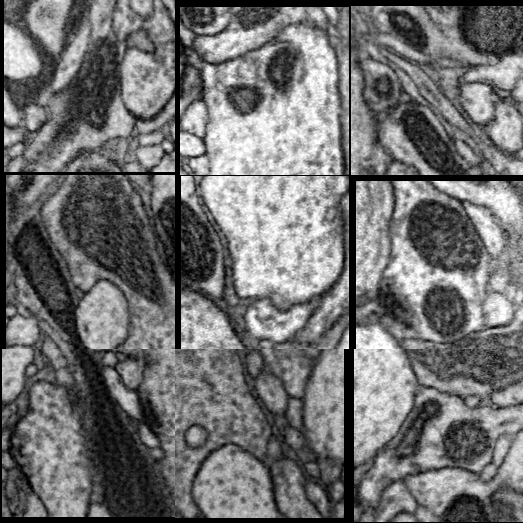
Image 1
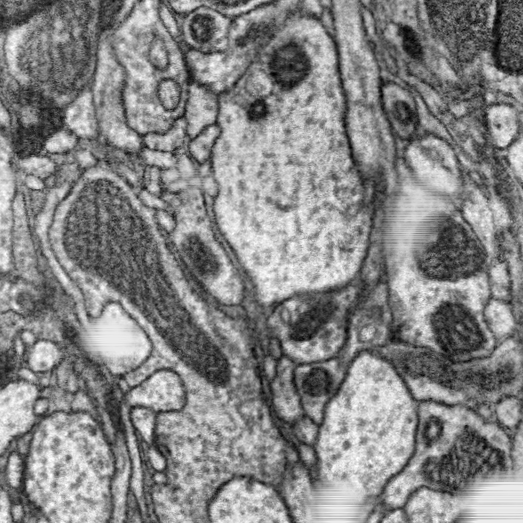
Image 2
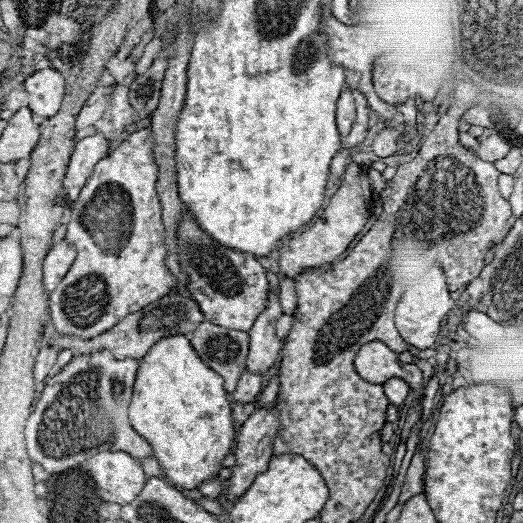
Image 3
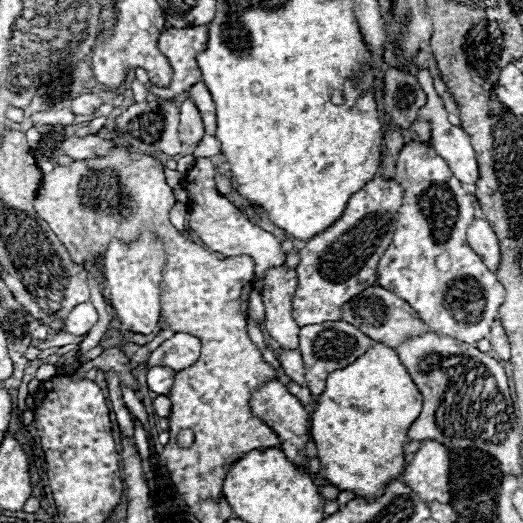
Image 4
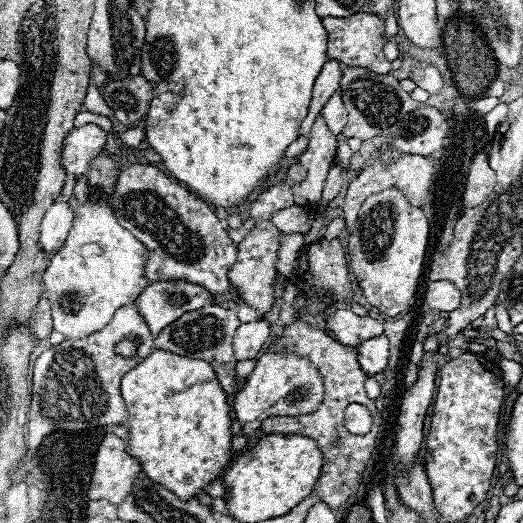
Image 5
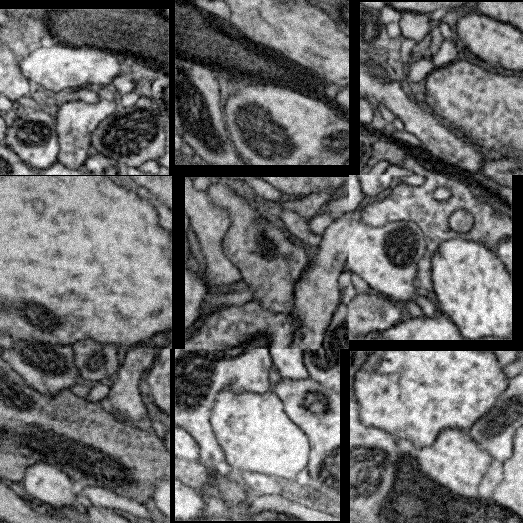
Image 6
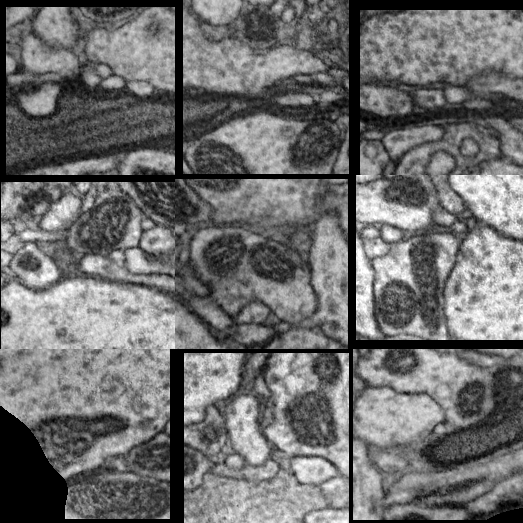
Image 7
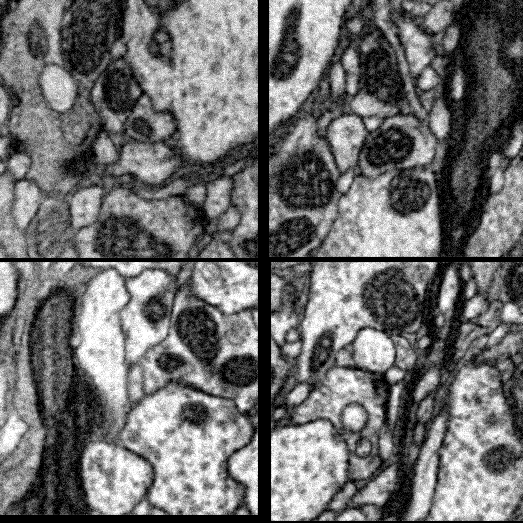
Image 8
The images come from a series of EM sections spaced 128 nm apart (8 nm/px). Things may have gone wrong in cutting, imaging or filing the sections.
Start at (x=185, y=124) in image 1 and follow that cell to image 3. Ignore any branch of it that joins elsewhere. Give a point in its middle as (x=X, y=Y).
(x=345, y=107)

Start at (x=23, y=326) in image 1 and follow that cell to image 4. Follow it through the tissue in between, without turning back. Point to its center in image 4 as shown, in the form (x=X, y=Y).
(x=84, y=316)

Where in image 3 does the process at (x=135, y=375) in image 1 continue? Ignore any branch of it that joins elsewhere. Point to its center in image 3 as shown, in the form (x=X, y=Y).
(x=375, y=363)

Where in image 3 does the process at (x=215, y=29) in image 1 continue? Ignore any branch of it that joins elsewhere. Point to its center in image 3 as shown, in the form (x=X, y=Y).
(x=357, y=3)

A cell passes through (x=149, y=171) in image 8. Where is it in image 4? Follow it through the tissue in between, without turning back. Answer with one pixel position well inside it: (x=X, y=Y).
(x=451, y=143)

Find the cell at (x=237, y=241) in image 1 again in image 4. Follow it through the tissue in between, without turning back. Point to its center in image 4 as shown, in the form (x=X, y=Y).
(x=291, y=81)

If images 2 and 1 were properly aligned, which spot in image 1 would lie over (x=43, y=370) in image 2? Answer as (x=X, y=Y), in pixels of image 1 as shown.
(x=35, y=343)

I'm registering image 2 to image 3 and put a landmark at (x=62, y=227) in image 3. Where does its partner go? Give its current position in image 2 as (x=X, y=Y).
(x=488, y=263)

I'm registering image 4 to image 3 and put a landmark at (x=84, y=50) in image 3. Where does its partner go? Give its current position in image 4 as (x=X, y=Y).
(x=464, y=46)

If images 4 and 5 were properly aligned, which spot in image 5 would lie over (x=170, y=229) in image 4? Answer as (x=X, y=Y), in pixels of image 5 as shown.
(x=363, y=212)

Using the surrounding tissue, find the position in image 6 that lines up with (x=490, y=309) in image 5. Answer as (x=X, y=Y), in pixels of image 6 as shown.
(x=388, y=55)

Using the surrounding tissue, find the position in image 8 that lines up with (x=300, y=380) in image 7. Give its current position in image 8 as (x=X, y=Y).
(x=166, y=225)

